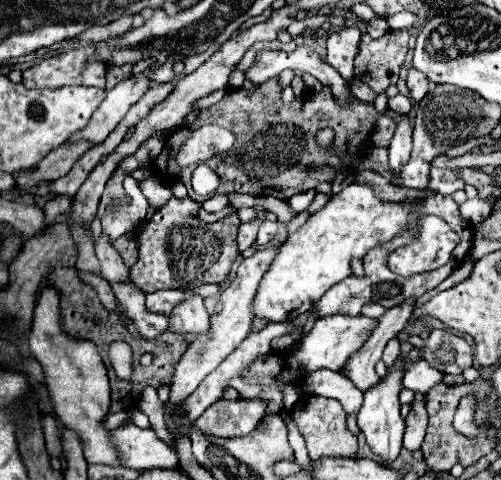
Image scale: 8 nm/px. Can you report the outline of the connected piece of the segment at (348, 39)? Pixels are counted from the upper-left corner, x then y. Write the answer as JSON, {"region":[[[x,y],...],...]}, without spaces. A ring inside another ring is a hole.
{"region":[[[344,28],[328,36],[326,62],[332,64],[332,68],[336,68],[346,81],[354,77],[354,56],[358,52],[360,36],[358,28]]]}

